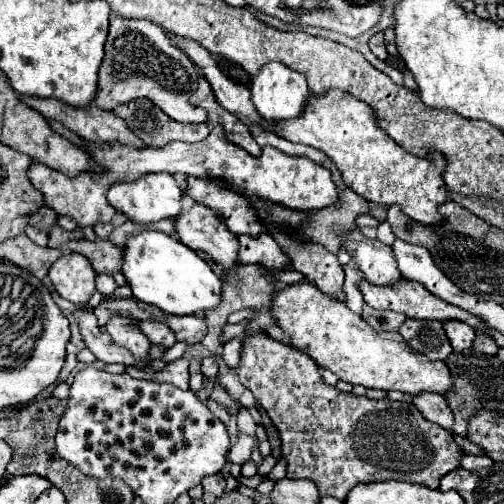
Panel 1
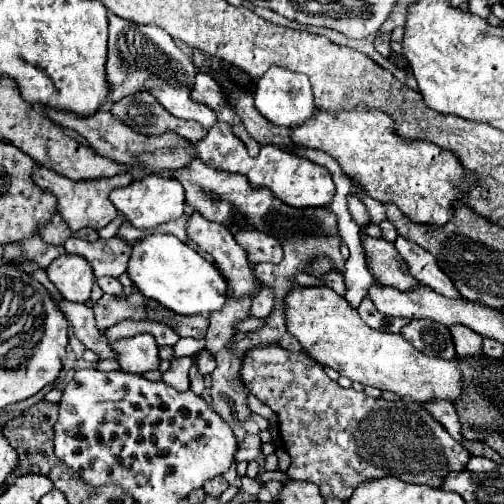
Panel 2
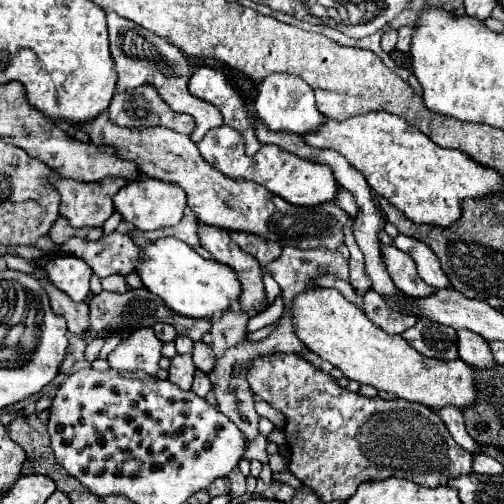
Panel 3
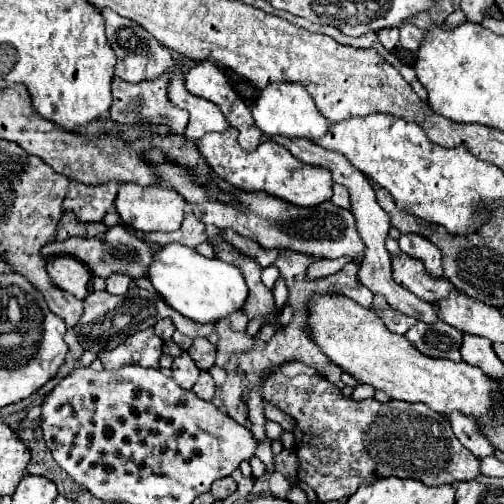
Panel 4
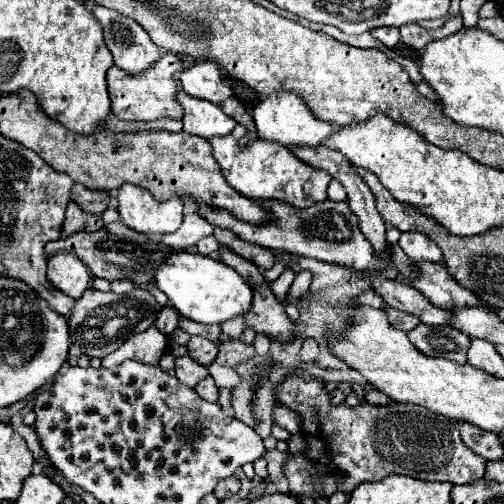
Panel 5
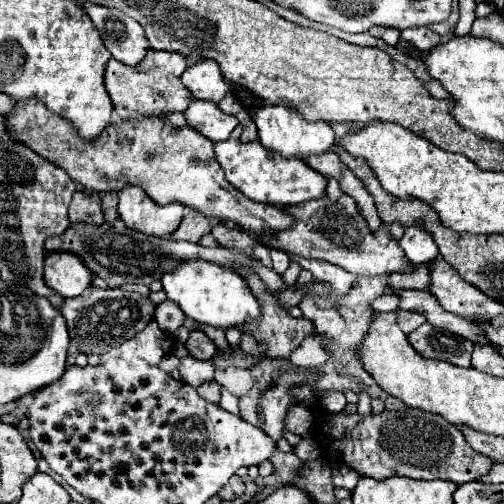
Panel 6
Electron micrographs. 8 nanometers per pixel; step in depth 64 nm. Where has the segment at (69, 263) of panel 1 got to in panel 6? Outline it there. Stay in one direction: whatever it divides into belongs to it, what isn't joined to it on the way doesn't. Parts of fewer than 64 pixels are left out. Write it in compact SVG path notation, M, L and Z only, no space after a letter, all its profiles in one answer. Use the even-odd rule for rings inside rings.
M50 252L44 260L44 282L64 298L80 296L90 284L92 274L82 260L70 252Z

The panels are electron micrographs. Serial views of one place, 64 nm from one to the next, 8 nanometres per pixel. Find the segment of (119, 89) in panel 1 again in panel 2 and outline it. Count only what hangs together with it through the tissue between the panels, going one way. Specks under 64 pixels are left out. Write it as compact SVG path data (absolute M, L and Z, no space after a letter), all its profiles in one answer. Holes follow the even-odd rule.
M108 16L110 38L108 38L108 82L112 84L112 96L108 102L118 102L120 98L150 90L164 108L186 120L196 120L204 130L210 130L218 118L216 112L190 97L198 68L192 64L190 56L168 36L168 32L144 24L132 24L130 20L120 20L118 16Z

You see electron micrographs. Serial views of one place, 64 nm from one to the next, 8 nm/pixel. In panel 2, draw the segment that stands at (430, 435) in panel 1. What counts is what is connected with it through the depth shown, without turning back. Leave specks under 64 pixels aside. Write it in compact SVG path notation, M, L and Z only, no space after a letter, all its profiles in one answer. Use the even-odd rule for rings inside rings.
M280 346L254 348L244 356L242 380L248 392L278 414L280 434L292 458L288 476L316 484L324 500L348 500L358 484L384 476L440 488L450 472L466 470L470 452L456 444L422 404L388 402L340 388L306 354Z

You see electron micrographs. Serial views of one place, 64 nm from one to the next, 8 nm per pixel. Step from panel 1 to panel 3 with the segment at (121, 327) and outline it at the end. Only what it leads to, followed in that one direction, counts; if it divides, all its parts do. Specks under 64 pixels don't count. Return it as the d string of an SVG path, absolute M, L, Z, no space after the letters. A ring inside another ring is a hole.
M140 328L124 338L108 356L108 364L112 370L144 370L148 374L156 374L160 360L160 340L152 332L152 328Z

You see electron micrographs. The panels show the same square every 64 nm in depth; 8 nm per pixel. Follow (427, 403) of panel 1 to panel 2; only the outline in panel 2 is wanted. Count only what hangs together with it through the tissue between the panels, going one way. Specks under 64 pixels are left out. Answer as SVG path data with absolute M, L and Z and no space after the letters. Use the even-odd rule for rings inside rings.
M436 400L434 404L424 404L428 408L428 412L432 412L432 416L436 416L436 420L440 420L440 424L448 430L448 434L458 442L464 444L466 438L462 436L462 424L458 420L456 408L452 402L440 402Z

